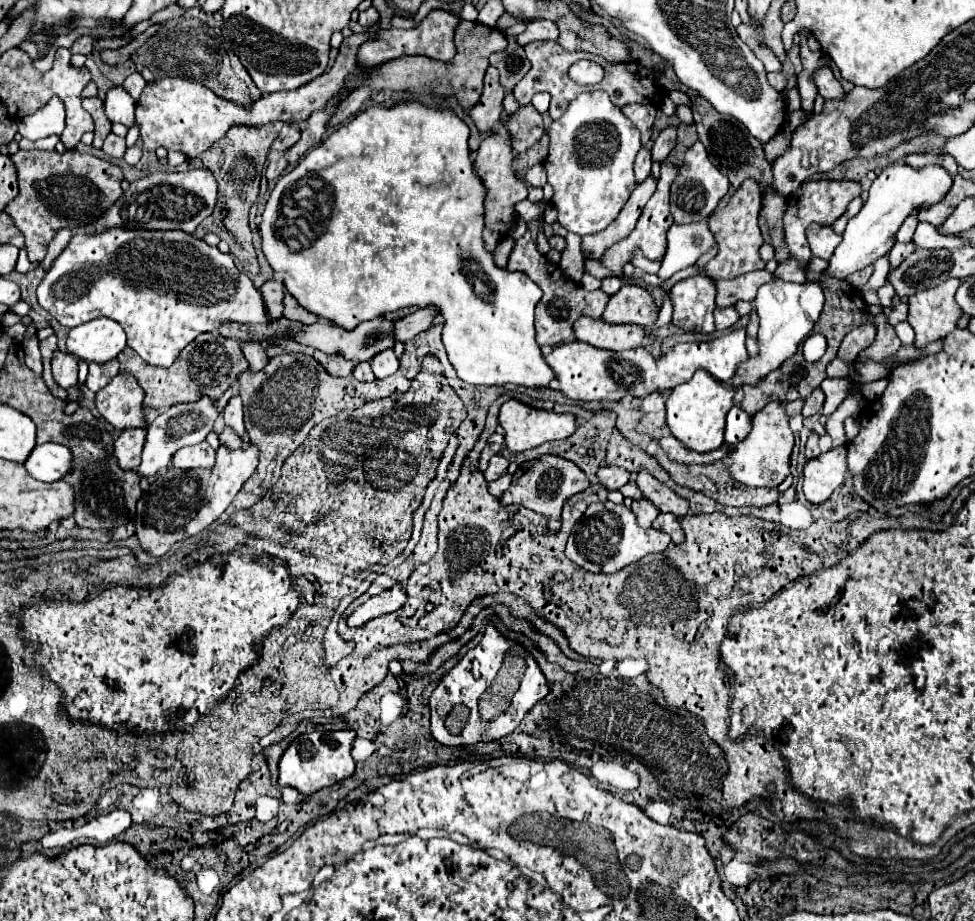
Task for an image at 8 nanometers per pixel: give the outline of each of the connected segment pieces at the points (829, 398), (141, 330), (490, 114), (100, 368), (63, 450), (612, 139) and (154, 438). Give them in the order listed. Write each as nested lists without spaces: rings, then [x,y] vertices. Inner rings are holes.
[[[826,378],[822,384],[820,384],[820,390],[824,392],[824,404],[822,404],[822,414],[824,416],[830,416],[846,396],[850,396],[854,388],[854,382],[850,378]]]
[[[108,228],[100,234],[74,236],[38,286],[38,302],[62,326],[74,328],[94,318],[106,316],[122,324],[126,344],[152,366],[168,368],[178,354],[202,332],[214,332],[224,322],[270,324],[262,296],[252,280],[242,274],[230,254],[208,246],[192,234],[178,230],[124,230]]]
[[[488,66],[480,102],[468,110],[468,116],[476,124],[478,132],[488,132],[488,130],[492,130],[492,126],[496,126],[500,122],[504,94],[506,92],[498,82],[498,70],[494,66]]]
[[[114,358],[112,362],[108,364],[90,364],[90,372],[88,372],[88,380],[86,380],[86,386],[92,390],[92,392],[98,392],[100,388],[104,388],[114,376],[118,374],[118,360]]]
[[[42,444],[32,450],[24,466],[32,478],[42,482],[56,482],[72,472],[72,450],[68,450],[64,444]]]
[[[592,90],[576,96],[570,102],[566,114],[554,120],[546,130],[546,134],[550,136],[550,148],[548,148],[548,156],[542,160],[542,166],[548,174],[548,184],[554,188],[552,204],[558,208],[558,224],[564,226],[568,232],[586,236],[604,230],[618,216],[620,208],[630,198],[632,190],[636,188],[632,164],[638,150],[642,148],[640,132],[638,136],[634,136],[634,128],[636,126],[628,122],[622,110],[610,102],[608,94],[604,94],[602,90]]]
[[[200,398],[198,402],[192,404],[176,404],[172,408],[168,408],[164,414],[160,414],[150,426],[148,426],[148,438],[144,442],[144,450],[142,450],[142,462],[136,468],[136,474],[140,478],[148,478],[154,474],[164,472],[170,466],[172,454],[176,454],[176,450],[180,450],[182,446],[188,444],[198,444],[206,438],[206,434],[212,430],[216,418],[218,418],[218,410],[214,406],[216,402],[210,398]]]

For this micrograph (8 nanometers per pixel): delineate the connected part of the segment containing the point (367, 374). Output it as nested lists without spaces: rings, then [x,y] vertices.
[[[358,362],[352,370],[352,376],[356,380],[364,380],[364,382],[372,382],[374,380],[374,374],[372,374],[372,368],[370,368],[370,362]]]

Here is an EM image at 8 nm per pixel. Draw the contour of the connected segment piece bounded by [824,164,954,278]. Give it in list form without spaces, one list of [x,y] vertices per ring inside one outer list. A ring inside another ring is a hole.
[[[906,164],[886,166],[872,182],[870,196],[864,202],[860,214],[856,214],[848,222],[848,226],[844,230],[844,240],[836,248],[824,276],[846,278],[852,272],[862,270],[862,268],[874,264],[878,258],[886,256],[890,252],[890,248],[896,244],[896,232],[904,224],[904,220],[916,208],[920,208],[922,202],[924,202],[924,206],[938,204],[952,188],[952,182],[954,180],[952,180],[950,172],[946,172],[942,166],[936,166],[936,164],[928,164],[928,166],[924,166],[924,170],[916,170]]]

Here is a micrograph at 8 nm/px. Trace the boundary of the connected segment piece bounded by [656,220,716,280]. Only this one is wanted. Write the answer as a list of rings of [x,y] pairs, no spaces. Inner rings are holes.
[[[708,220],[694,222],[688,226],[672,226],[668,230],[668,252],[658,270],[660,280],[668,280],[674,272],[684,270],[716,244],[712,232],[708,230]]]

